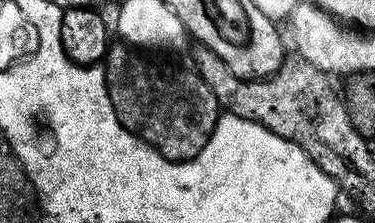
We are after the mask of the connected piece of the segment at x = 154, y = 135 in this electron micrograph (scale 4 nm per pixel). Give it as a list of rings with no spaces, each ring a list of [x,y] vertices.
[[[118,41],[107,50],[104,60],[104,82],[120,125],[124,125],[124,129],[132,132],[137,139],[162,152],[171,161],[185,161],[196,157],[200,149],[208,145],[208,137],[212,137],[212,129],[220,114],[216,93],[208,89],[197,70],[177,71],[174,67],[161,67],[158,63],[137,59],[133,54],[137,55],[127,44]]]

